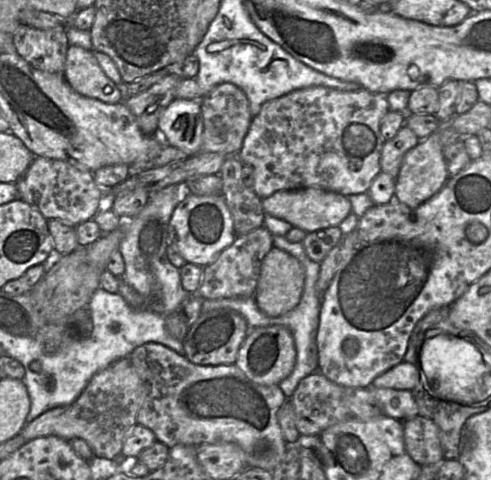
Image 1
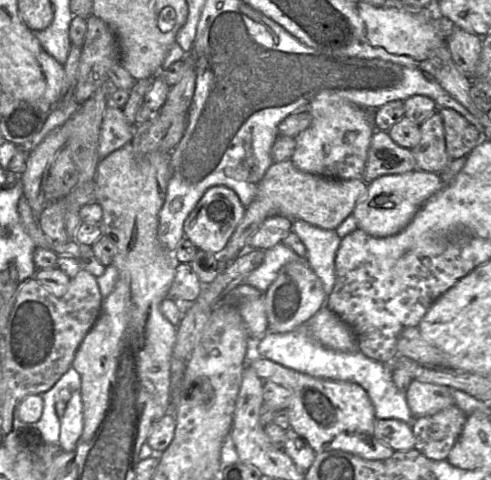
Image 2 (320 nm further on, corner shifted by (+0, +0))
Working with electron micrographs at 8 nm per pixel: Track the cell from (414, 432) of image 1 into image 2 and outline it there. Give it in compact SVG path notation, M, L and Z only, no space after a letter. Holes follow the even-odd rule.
M377 419L375 437L395 452L415 449L415 436L410 424L394 419Z

